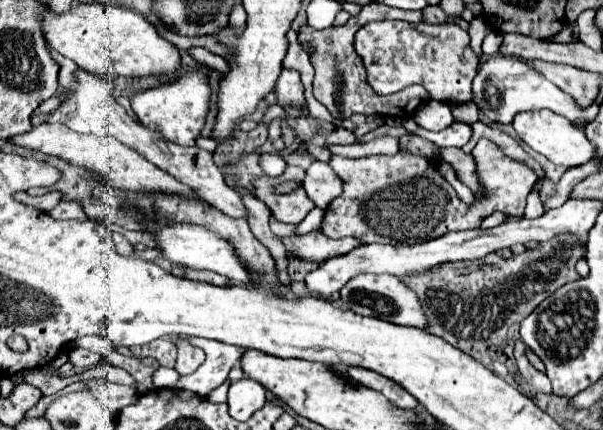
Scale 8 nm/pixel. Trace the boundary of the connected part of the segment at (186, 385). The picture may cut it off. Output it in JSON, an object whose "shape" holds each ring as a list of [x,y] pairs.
{"shape":[[[193,337],[191,343],[201,347],[205,351],[207,359],[197,369],[197,373],[181,377],[177,381],[177,389],[181,391],[183,399],[205,397],[209,391],[219,387],[227,379],[231,367],[237,363],[237,359],[241,357],[241,351],[243,351],[239,347],[233,347],[233,345],[227,345],[227,343],[217,343],[217,341],[211,341],[211,339]]]}

